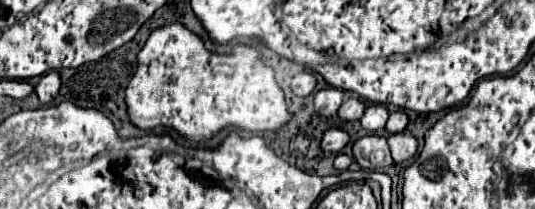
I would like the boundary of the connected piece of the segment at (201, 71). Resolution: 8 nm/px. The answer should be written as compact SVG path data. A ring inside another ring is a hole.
M173 23L155 29L145 47L139 53L139 67L127 87L127 111L129 119L143 131L155 127L171 127L177 133L199 141L209 139L221 129L247 129L247 131L275 131L289 121L285 95L275 83L273 69L261 63L259 53L245 45L235 45L231 55L213 55L203 47L203 41L185 29L181 23Z

